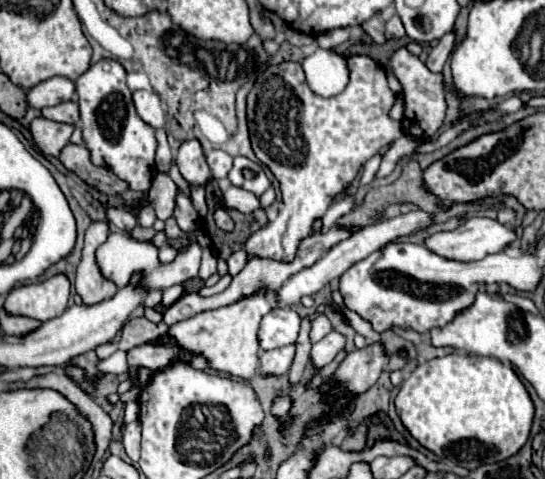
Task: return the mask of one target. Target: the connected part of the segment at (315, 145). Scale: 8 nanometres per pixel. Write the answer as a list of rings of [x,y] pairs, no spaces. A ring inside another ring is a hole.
[[[349,56],[347,68],[349,68],[349,84],[341,94],[331,98],[321,98],[313,94],[299,62],[283,62],[277,66],[267,66],[267,70],[257,78],[253,90],[249,92],[247,120],[249,120],[253,152],[279,180],[283,208],[279,210],[273,222],[267,222],[263,228],[259,228],[247,238],[243,246],[247,252],[247,260],[259,256],[279,262],[291,262],[297,254],[301,240],[315,234],[313,222],[323,218],[335,196],[343,194],[351,186],[361,166],[369,158],[373,158],[383,146],[389,146],[397,138],[401,138],[403,134],[401,122],[389,118],[389,110],[397,96],[387,86],[387,76],[383,66],[379,66],[369,56]]]

